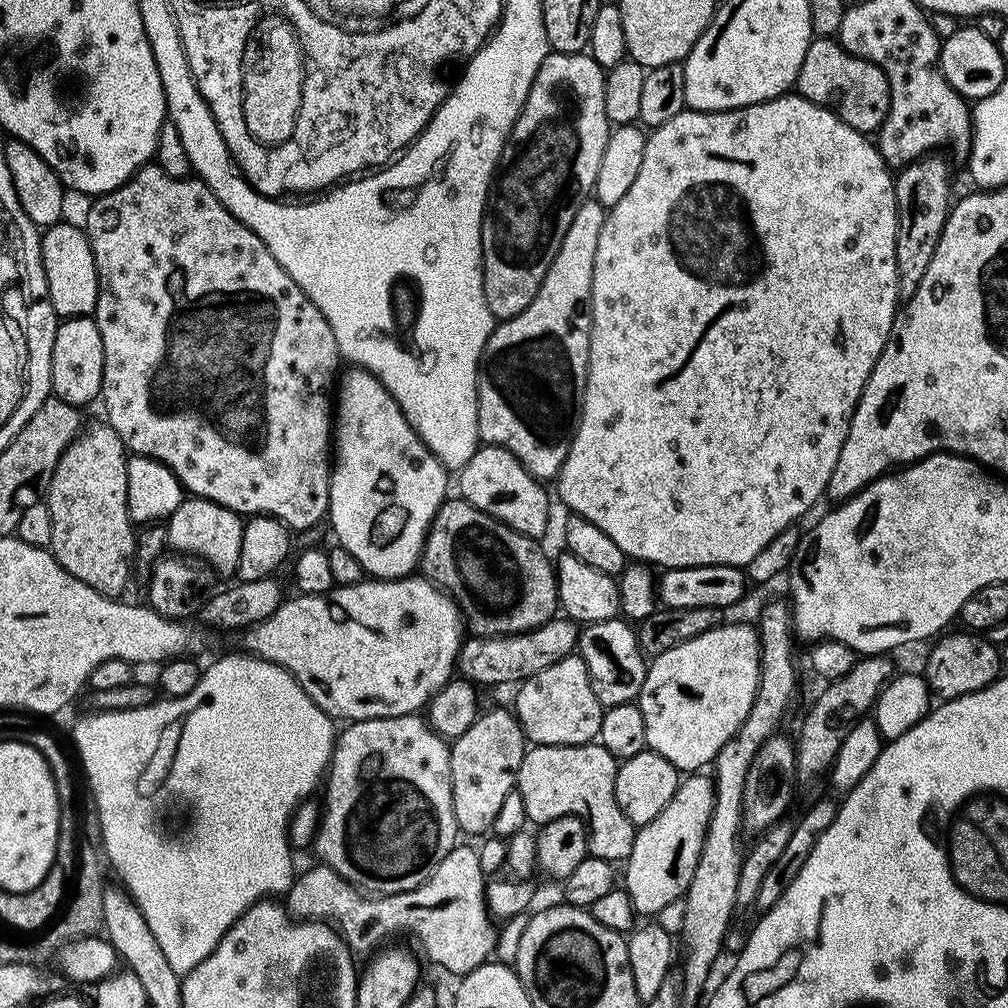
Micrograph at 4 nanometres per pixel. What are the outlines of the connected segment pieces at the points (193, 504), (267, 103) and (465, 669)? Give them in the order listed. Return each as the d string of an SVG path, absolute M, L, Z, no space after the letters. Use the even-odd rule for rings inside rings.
M192 496L185 498L174 510L174 514L168 517L168 548L183 554L185 557L193 558L197 556L200 560L205 560L214 571L220 576L236 576L236 567L238 558L242 554L242 530L244 529L244 520L236 512L231 512L226 506L220 506L216 502L210 502L201 496Z
M264 20L247 51L248 79L244 85L242 110L246 130L260 144L275 146L286 142L294 134L300 109L300 85L304 83L304 67L296 64L296 44L292 42L287 25L278 20Z
M553 618L529 632L519 632L513 636L473 636L469 635L461 643L460 653L456 659L459 675L471 680L477 686L483 684L519 685L531 676L542 674L546 666L562 662L562 658L577 651L580 628L575 620Z

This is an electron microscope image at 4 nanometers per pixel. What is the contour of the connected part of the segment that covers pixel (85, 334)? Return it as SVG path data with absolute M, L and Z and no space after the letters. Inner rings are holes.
M69 316L61 319L54 334L54 350L50 378L52 379L51 395L62 398L77 406L85 406L100 395L104 377L104 351L102 334L92 316Z

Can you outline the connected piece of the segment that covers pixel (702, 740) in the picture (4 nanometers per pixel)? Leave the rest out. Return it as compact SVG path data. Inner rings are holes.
M725 622L720 624L714 630L706 630L706 634L698 634L698 638L690 638L686 642L682 642L678 646L674 646L670 650L666 650L662 654L651 657L648 673L644 679L644 685L638 697L638 703L642 710L642 719L646 722L646 742L648 748L653 752L662 754L662 758L666 758L666 762L670 762L676 767L676 771L681 774L696 774L715 761L718 750L722 750L722 746L726 746L726 742L730 742L730 738L734 738L734 734L742 726L742 722L746 722L746 714L750 714L750 706L754 706L754 698L758 690L758 682L760 681L760 634L755 627L752 628L748 624L731 624Z

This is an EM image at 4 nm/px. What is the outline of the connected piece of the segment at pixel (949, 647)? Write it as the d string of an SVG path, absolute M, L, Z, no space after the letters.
M971 630L959 631L949 631L931 645L933 648L928 652L928 665L922 669L922 675L927 680L929 689L935 695L937 692L941 701L953 700L982 690L994 683L1002 672L1000 649L997 645Z

